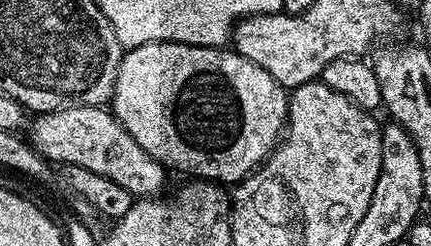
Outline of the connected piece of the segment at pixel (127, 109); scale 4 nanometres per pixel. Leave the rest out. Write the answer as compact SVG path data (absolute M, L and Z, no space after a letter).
M156 42L123 51L122 61L114 83L112 111L115 118L124 126L124 130L128 130L128 134L132 134L132 138L136 138L136 142L140 142L142 149L167 169L173 170L175 168L178 172L187 172L187 177L190 178L208 180L223 186L234 186L238 181L250 175L274 151L286 127L286 121L290 114L290 101L287 89L282 88L280 82L276 82L276 78L272 78L272 74L268 74L268 70L256 66L256 62L248 62L248 58L244 58L239 52L233 50L225 52L226 50L222 46L201 48L191 44Z

